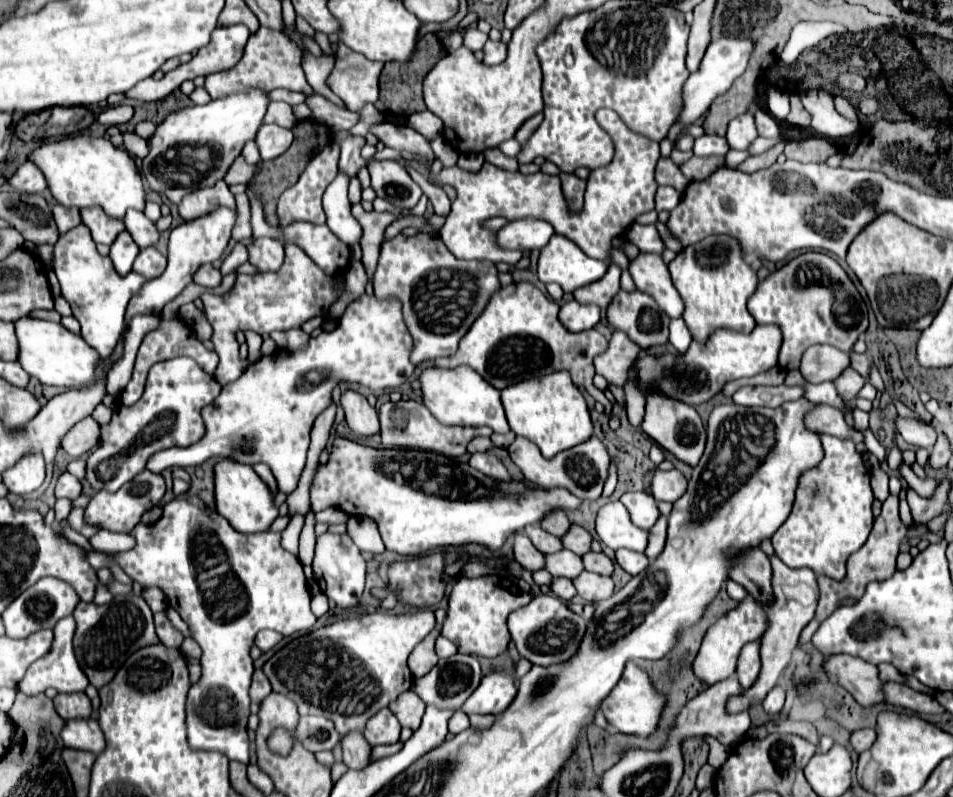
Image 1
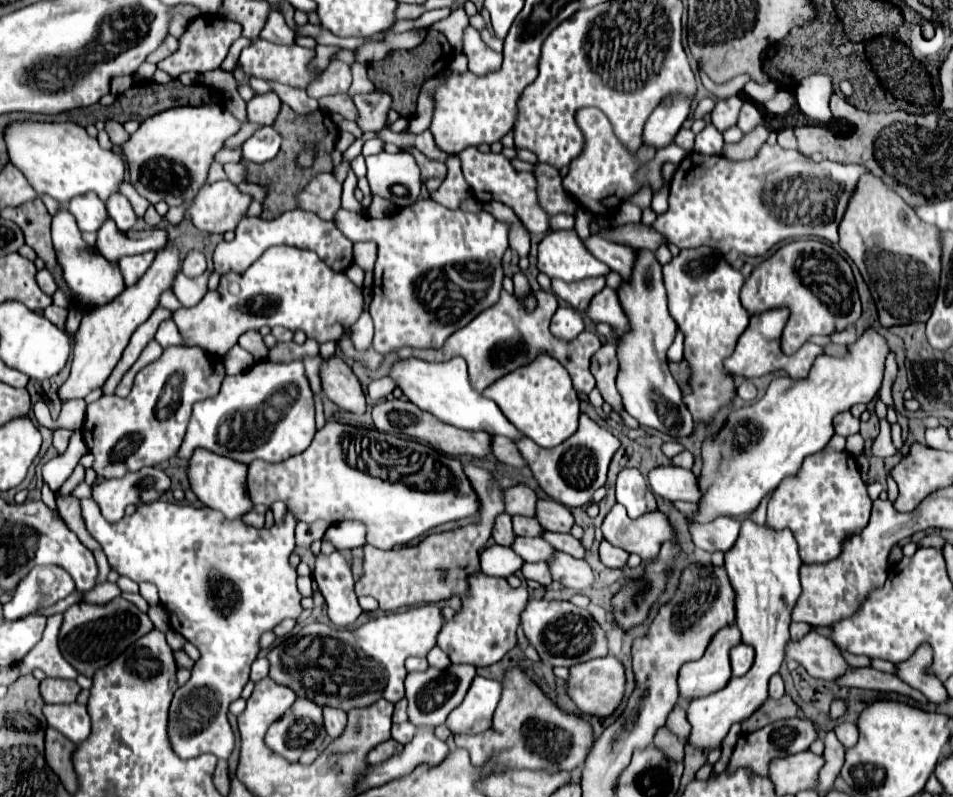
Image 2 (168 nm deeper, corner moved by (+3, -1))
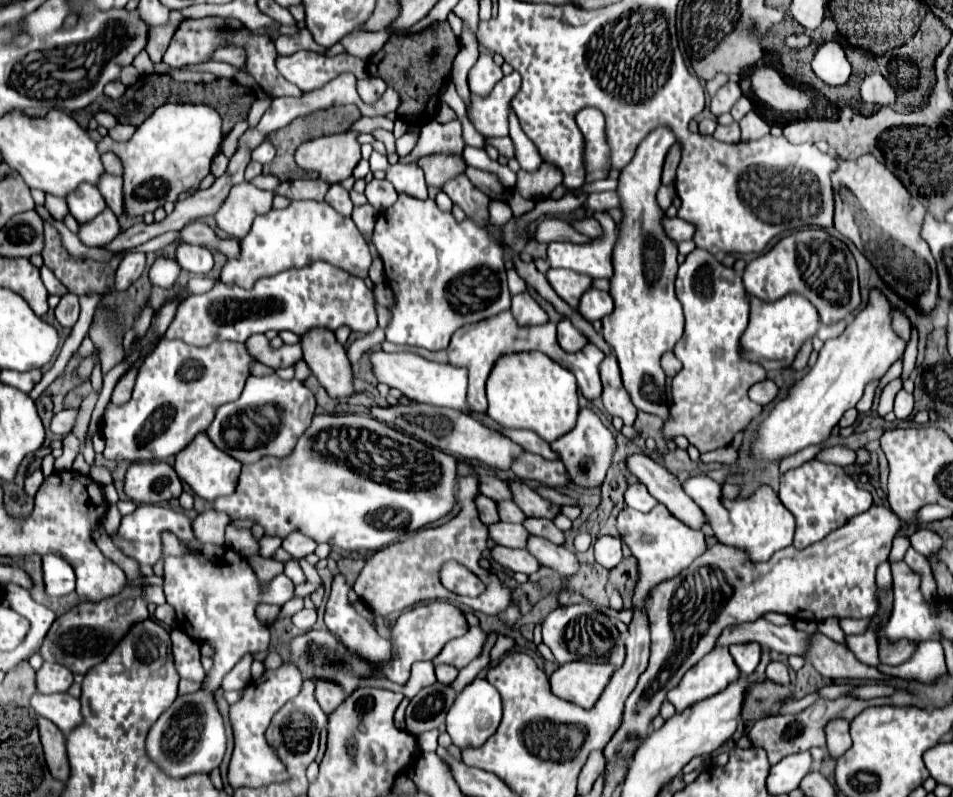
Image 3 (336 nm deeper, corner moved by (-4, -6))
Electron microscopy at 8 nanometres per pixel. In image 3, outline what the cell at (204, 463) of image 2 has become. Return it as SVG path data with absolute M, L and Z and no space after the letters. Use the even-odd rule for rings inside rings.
M200 434L200 438L194 438L194 442L190 442L190 446L186 446L186 450L182 450L182 454L178 454L174 470L194 490L196 496L214 504L216 498L230 496L230 494L236 492L236 484L238 484L238 478L240 478L242 464L238 460L230 458L226 452L218 450L210 442L210 438L206 438L206 434Z

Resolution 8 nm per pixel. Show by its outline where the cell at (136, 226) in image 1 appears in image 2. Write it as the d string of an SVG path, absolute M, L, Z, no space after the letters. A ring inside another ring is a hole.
M113 193L113 195L107 199L105 205L107 205L109 217L117 223L117 227L119 227L121 231L129 231L129 229L135 225L137 215L133 213L131 203L129 203L121 193Z

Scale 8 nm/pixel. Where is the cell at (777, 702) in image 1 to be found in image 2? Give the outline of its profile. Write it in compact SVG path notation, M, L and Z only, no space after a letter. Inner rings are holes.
M775 673L775 677L771 677L771 681L769 681L769 697L779 699L783 693L785 693L783 691L783 679L779 673Z

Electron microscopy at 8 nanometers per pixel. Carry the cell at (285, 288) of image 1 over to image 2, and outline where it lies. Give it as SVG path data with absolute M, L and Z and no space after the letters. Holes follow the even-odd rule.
M271 247L247 271L221 275L219 283L221 287L217 287L215 291L207 291L195 307L181 307L171 317L185 345L199 345L217 357L223 357L237 343L239 335L249 329L261 329L263 325L281 325L291 331L303 331L309 339L315 339L317 343L325 343L329 339L337 341L345 331L351 329L351 325L359 319L363 311L361 289L355 287L345 273L335 273L333 269L323 265L323 261L319 261L315 253L297 247Z

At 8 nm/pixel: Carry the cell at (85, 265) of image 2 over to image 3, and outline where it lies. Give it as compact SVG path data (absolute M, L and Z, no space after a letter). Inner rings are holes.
M46 194L46 210L50 212L50 216L58 222L64 222L64 218L70 214L68 212L68 204L64 198L54 198L50 194Z

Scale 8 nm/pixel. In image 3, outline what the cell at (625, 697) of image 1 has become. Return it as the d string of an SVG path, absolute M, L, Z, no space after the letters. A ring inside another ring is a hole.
M570 662L552 674L550 686L558 698L590 710L602 696L614 670L616 668L612 664Z

